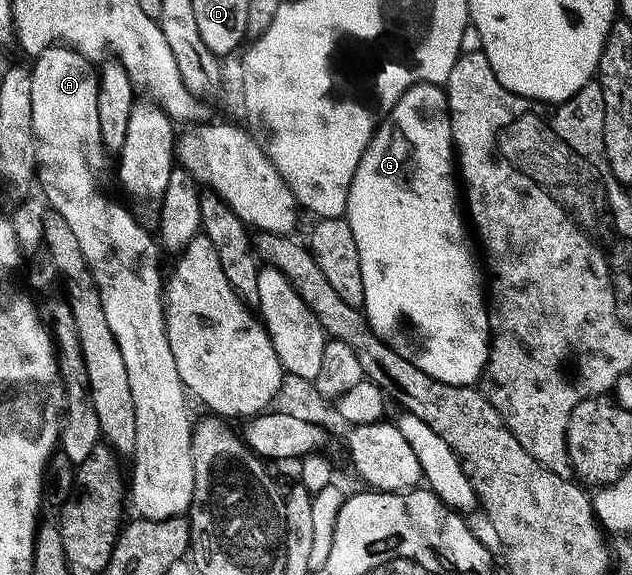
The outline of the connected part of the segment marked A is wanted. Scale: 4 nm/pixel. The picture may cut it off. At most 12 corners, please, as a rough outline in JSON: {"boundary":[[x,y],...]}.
{"boundary":[[29,67],[36,182],[72,228],[136,408],[128,498],[193,500],[159,243],[110,195],[98,76]]}

